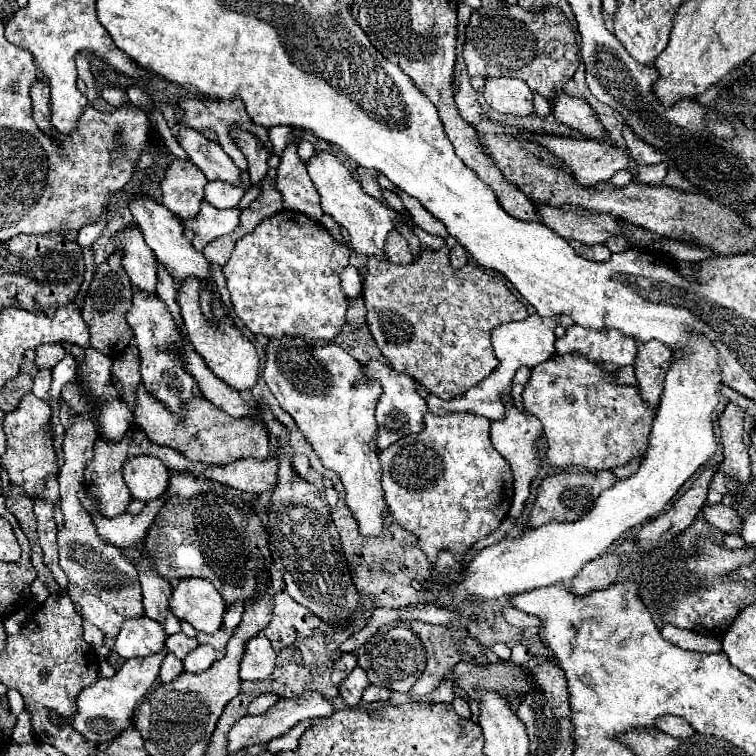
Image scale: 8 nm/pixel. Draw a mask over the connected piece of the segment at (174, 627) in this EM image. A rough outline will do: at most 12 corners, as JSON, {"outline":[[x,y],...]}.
{"outline":[[138,564],[144,614],[164,626],[180,632],[170,612],[170,584],[150,564]]}

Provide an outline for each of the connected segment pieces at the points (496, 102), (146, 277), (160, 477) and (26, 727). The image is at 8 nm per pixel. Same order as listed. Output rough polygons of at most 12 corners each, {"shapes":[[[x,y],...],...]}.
{"shapes":[[[486,78],[484,100],[498,112],[528,116],[532,90],[522,80]],[[138,228],[114,236],[136,290],[156,294],[156,258]],[[154,456],[122,466],[132,498],[146,502],[166,492],[168,468]],[[30,714],[18,716],[12,738],[16,744],[34,740]]]}

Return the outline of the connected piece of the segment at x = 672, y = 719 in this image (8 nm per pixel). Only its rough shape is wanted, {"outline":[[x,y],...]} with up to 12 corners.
{"outline":[[678,716],[658,718],[658,730],[690,738],[696,730]]}

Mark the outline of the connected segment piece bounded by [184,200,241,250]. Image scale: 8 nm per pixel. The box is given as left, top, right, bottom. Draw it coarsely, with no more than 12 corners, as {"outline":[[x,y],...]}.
{"outline":[[204,200],[198,220],[184,228],[194,232],[194,248],[233,232],[241,211],[222,210]]}

